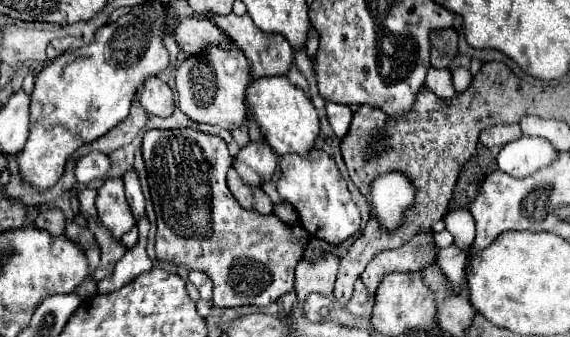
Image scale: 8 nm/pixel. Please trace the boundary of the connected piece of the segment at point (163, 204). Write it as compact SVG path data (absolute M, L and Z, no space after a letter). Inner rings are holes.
M151 129L143 137L143 159L157 213L155 253L159 261L207 273L213 281L213 305L217 307L267 307L293 289L295 267L309 243L309 233L299 223L293 227L283 223L275 213L267 217L255 215L251 211L243 211L243 207L235 203L235 197L227 187L231 155L219 135L195 129Z

